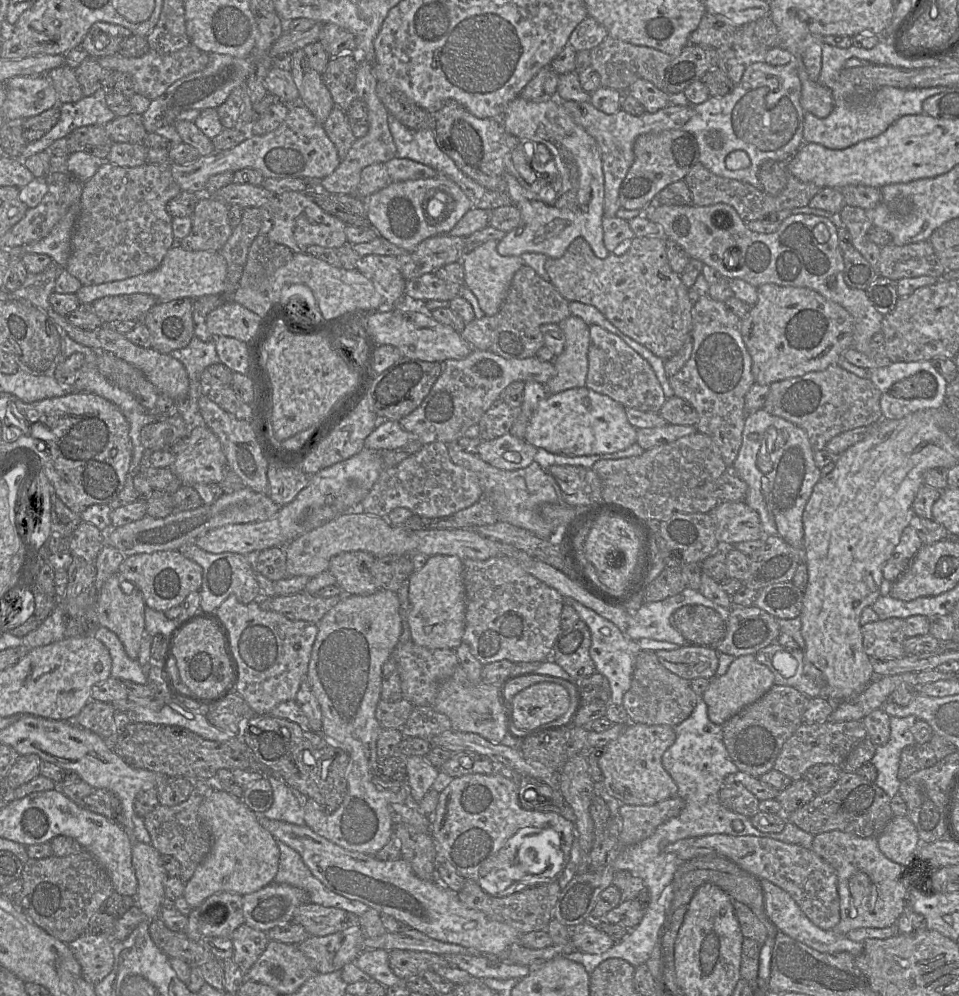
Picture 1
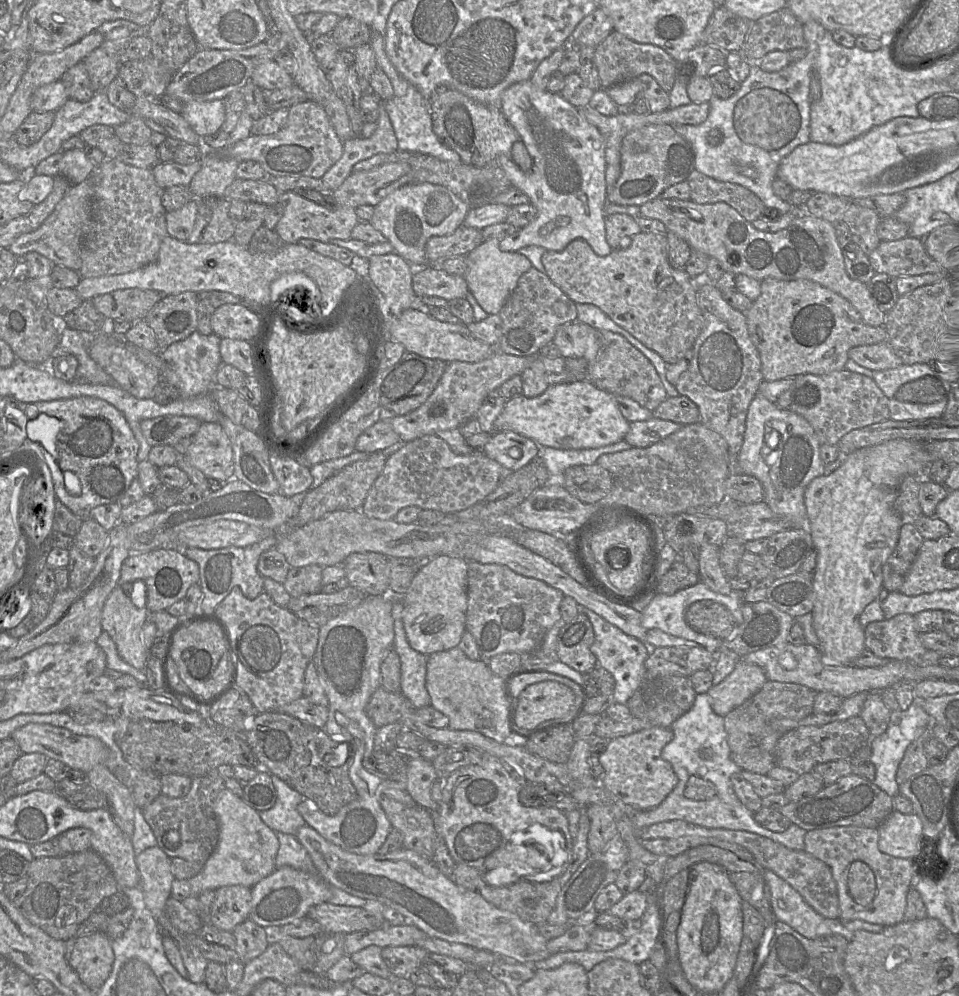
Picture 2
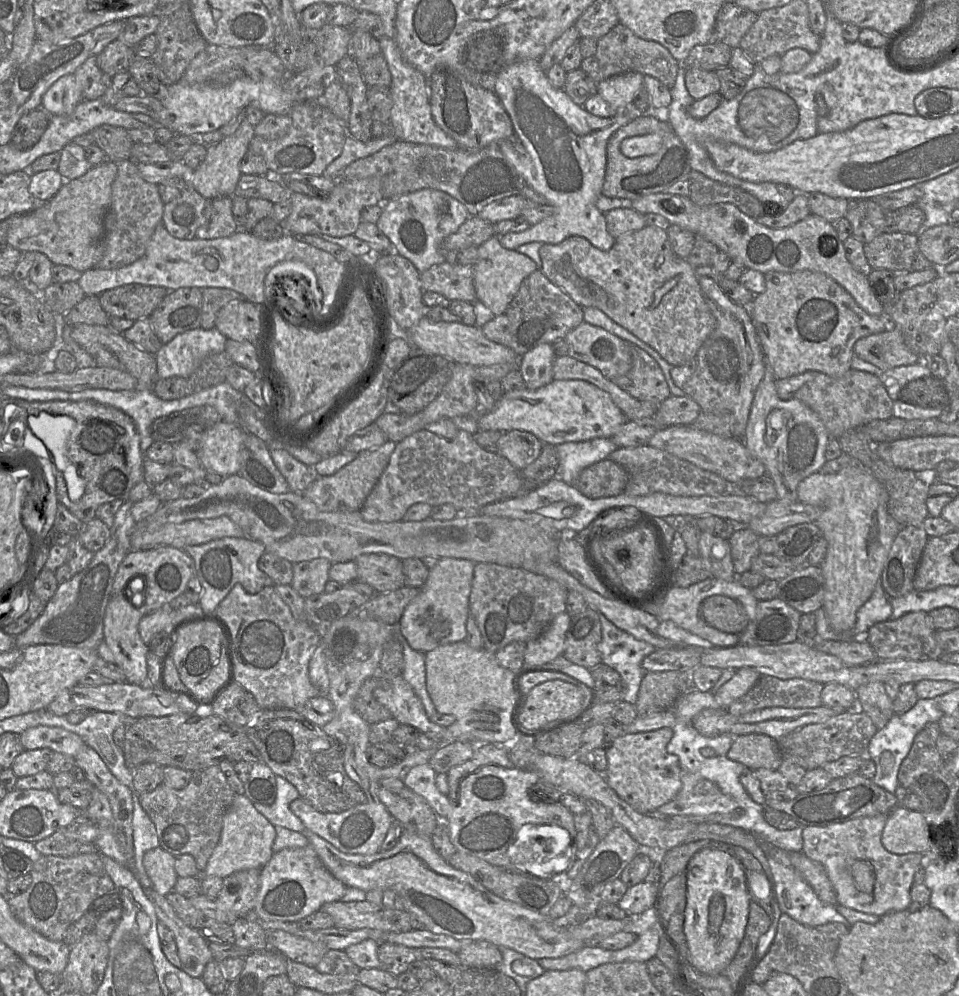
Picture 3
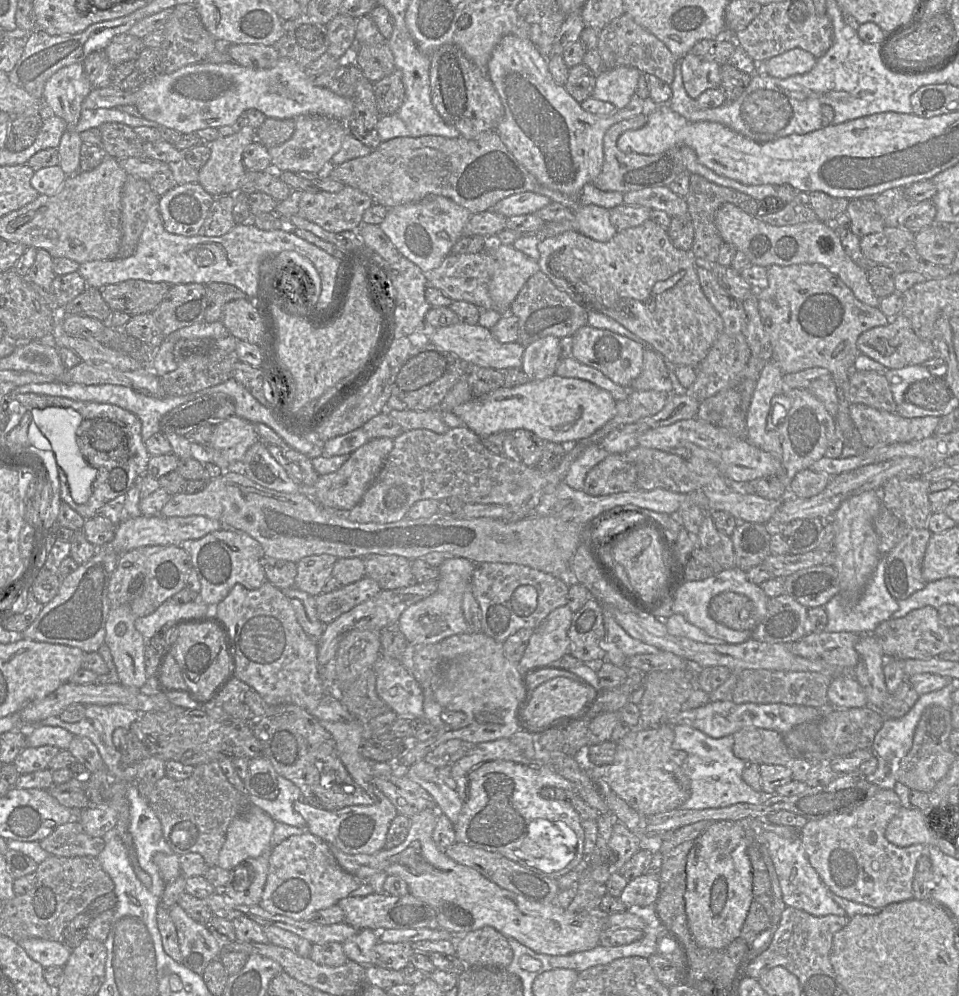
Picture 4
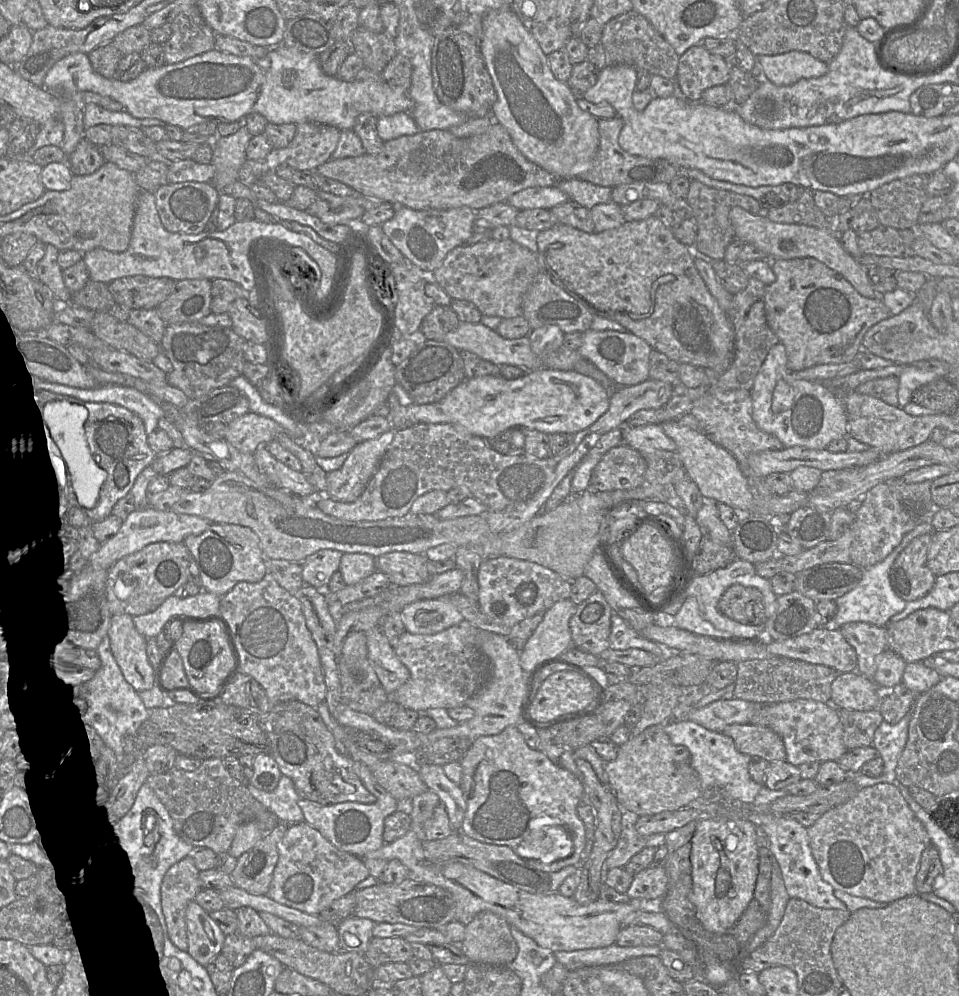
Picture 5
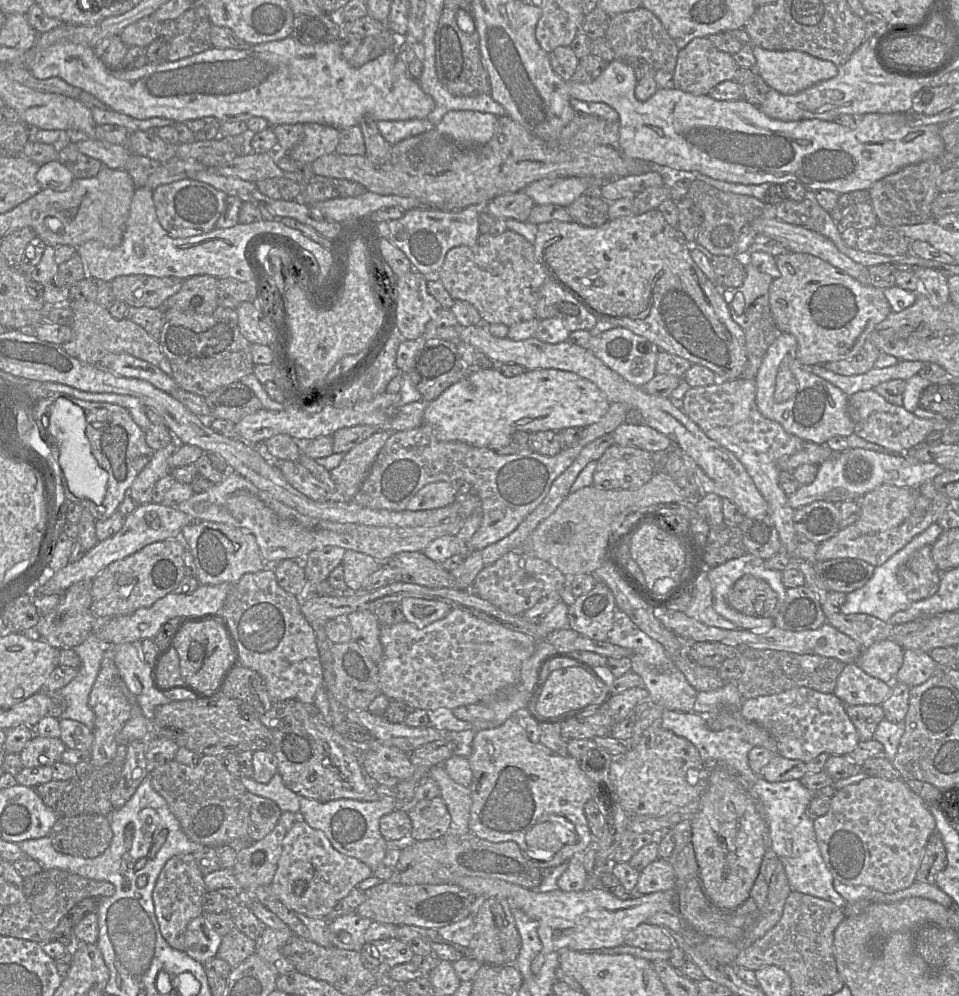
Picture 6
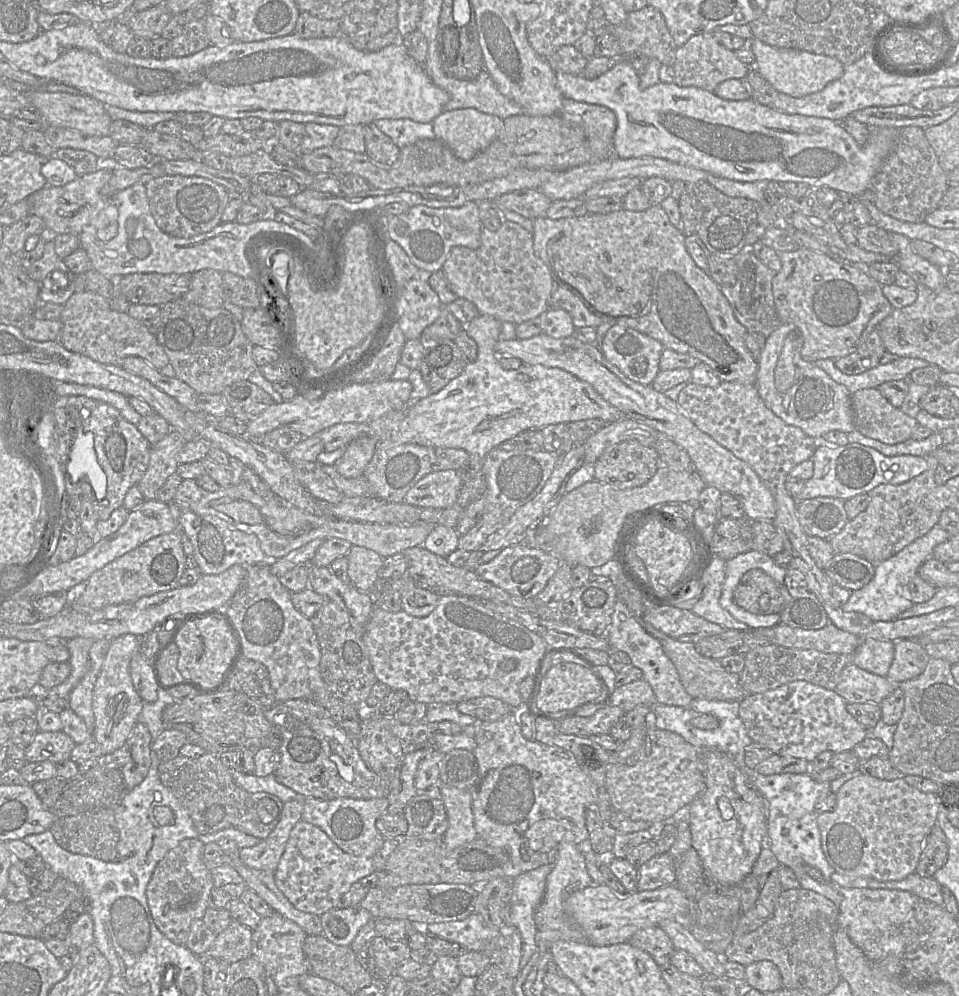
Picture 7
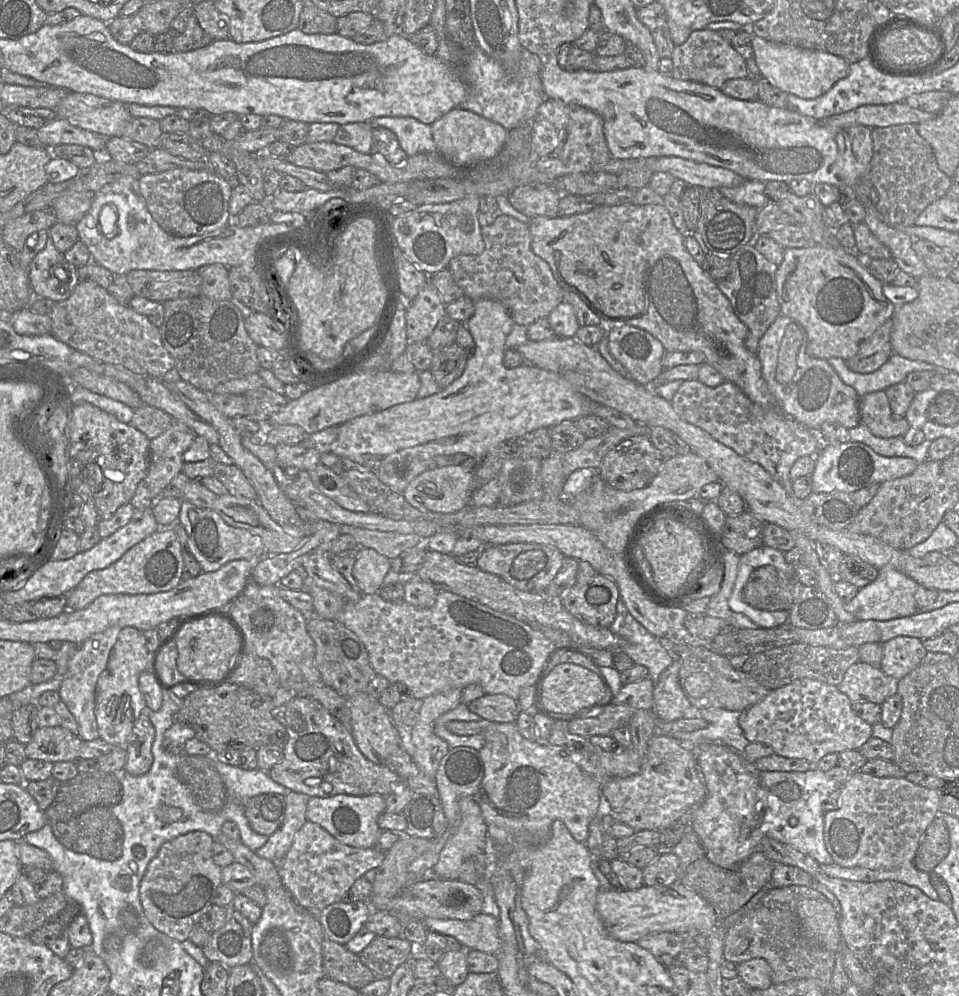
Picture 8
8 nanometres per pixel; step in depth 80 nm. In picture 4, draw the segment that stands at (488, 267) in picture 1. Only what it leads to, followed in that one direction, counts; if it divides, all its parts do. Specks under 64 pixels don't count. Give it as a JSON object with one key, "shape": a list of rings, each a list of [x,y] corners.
{"shape":[[[491,241],[486,250],[495,262],[495,270],[488,284],[489,295],[495,309],[501,314],[510,311],[517,295],[535,273],[540,271],[538,261],[512,246]]]}

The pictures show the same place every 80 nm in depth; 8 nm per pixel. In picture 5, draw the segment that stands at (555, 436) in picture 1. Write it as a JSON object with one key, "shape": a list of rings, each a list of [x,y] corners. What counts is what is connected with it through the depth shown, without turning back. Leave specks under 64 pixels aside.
{"shape":[[[538,369],[517,379],[480,376],[465,379],[440,402],[442,412],[470,434],[490,439],[509,429],[527,428],[548,435],[576,434],[594,424],[609,408],[611,391],[575,371]]]}

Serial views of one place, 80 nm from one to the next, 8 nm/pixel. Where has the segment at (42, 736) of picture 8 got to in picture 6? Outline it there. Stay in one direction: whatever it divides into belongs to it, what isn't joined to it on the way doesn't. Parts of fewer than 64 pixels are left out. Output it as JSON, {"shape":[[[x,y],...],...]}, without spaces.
{"shape":[[[34,735],[19,754],[24,768],[52,766],[66,749],[60,738]]]}

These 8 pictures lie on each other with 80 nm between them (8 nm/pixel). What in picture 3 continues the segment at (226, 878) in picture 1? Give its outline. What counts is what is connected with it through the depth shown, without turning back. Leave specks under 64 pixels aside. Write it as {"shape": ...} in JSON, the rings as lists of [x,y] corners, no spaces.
{"shape":[[[236,794],[224,816],[219,843],[209,858],[204,872],[200,873],[200,878],[201,876],[217,876],[225,879],[238,871],[262,869],[273,855],[272,845],[275,837],[275,826],[256,810],[254,804],[245,795]]]}

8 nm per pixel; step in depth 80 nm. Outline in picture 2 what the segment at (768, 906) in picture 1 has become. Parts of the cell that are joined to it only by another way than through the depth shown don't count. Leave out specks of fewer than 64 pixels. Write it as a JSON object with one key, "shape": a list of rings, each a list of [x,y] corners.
{"shape":[[[765,869],[764,879],[770,890],[771,906],[776,919],[786,923],[808,939],[837,934],[843,936],[847,942],[850,942],[853,940],[853,934],[857,930],[879,933],[884,929],[883,925],[869,923],[859,919],[845,921],[839,918],[830,919],[823,917],[816,912],[789,883],[773,871]]]}

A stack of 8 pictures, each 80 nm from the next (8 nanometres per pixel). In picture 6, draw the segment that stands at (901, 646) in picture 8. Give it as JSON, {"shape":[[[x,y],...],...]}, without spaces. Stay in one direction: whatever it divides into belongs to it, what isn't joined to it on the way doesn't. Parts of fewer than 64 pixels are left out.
{"shape":[[[904,650],[903,664],[894,681],[909,687],[918,686],[927,681],[939,666],[926,652]]]}

